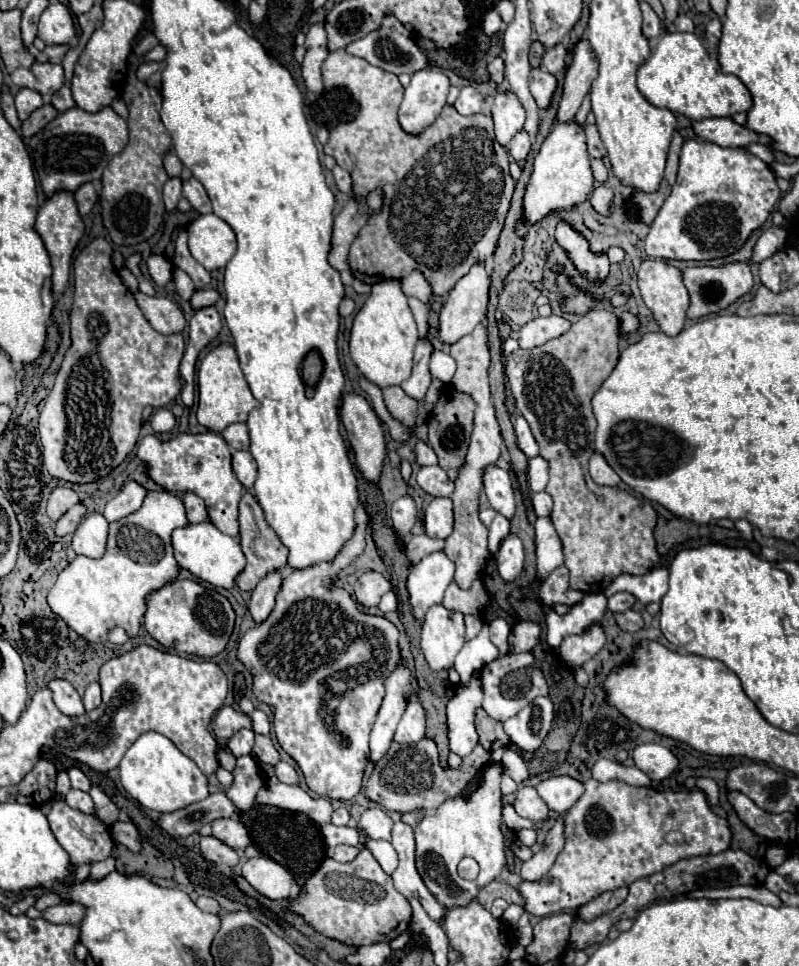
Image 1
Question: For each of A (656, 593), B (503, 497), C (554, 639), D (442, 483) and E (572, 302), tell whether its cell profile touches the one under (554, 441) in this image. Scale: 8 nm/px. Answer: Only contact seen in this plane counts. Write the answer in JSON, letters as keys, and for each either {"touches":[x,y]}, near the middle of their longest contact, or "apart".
{"A":{"touches":[630,574]},"B":"apart","C":{"touches":[594,593]},"D":"apart","E":{"touches":[589,310]}}

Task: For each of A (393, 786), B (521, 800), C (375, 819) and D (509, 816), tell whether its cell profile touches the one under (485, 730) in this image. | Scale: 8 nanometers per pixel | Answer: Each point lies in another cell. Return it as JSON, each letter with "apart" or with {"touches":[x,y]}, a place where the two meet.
{"A":{"touches":[485,748]},"B":"apart","C":"apart","D":"apart"}

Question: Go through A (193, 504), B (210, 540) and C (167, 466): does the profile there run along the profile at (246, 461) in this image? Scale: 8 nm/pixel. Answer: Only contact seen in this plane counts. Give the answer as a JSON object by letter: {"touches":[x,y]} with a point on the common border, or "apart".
{"A":"apart","B":"apart","C":{"touches":[234,473]}}

